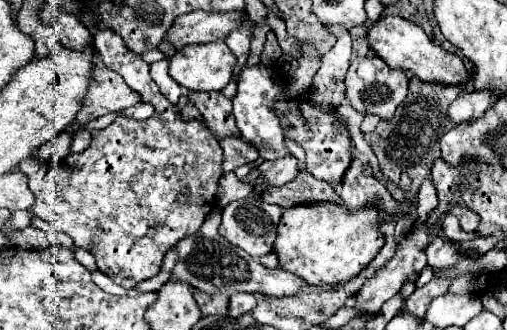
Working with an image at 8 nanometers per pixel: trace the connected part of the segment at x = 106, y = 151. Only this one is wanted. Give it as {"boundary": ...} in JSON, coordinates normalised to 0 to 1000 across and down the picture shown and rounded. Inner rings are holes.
{"boundary":[[[193,88],[185,100],[185,142],[197,155],[201,191],[213,209],[237,221],[260,270],[284,282],[288,312],[304,312],[308,348],[288,367],[233,355],[209,391],[181,397],[181,433],[170,458],[138,464],[130,494],[95,518],[87,573],[67,591],[71,609],[59,639],[103,676],[114,700],[138,712],[154,748],[174,755],[189,779],[197,821],[205,821],[225,858],[256,876],[268,858],[304,839],[316,821],[323,767],[355,724],[383,712],[418,639],[430,548],[438,536],[438,452],[426,409],[418,409],[402,373],[355,361],[355,342],[300,245],[292,191],[249,148],[221,88]]]}

